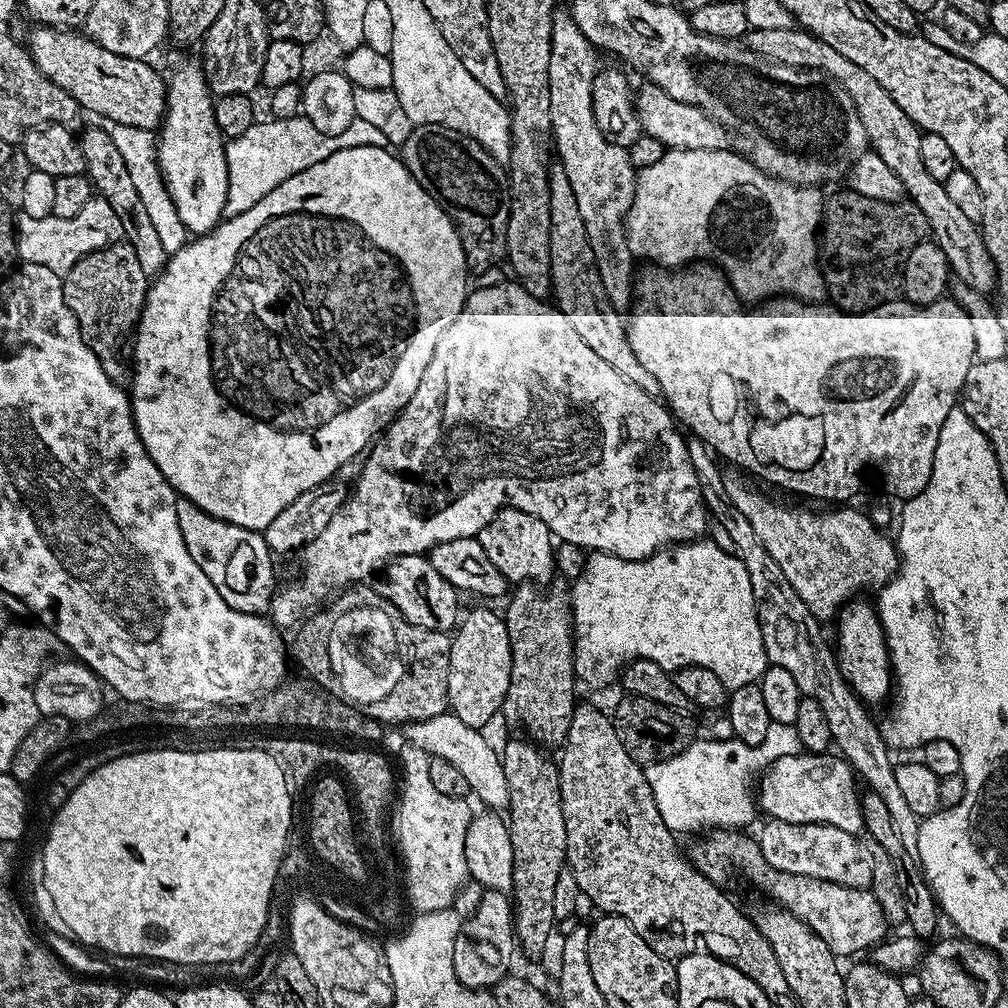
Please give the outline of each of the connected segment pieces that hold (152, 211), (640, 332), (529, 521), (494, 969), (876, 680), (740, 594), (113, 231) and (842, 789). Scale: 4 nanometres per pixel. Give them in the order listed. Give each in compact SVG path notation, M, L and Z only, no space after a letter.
M115 124L110 129L111 140L117 147L126 168L133 179L134 186L137 187L138 194L141 195L142 202L145 203L146 214L150 217L150 222L154 225L154 230L161 239L162 246L165 247L169 255L176 253L188 242L188 231L184 223L178 218L177 208L169 196L168 188L165 186L164 178L160 172L160 166L156 158L155 141L150 138L151 131L146 128L132 126L122 126Z
M696 262L687 270L665 270L663 267L656 266L648 272L644 277L639 277L638 283L635 285L634 292L638 299L635 301L634 307L631 309L632 317L627 317L626 327L628 330L628 341L634 350L634 354L638 354L638 362L642 362L642 366L646 366L646 370L650 370L650 374L654 374L654 378L658 378L658 386L660 387L659 395L666 401L673 417L691 435L697 440L703 440L713 453L725 456L732 464L737 464L740 468L745 468L748 472L753 472L756 476L761 476L768 484L777 484L780 488L789 488L792 492L797 492L800 496L813 496L816 500L842 500L838 502L848 502L851 496L856 496L860 492L860 487L864 484L864 479L868 475L877 476L884 483L884 488L892 496L900 496L899 498L907 498L917 496L926 486L926 482L930 482L930 474L934 466L934 450L938 446L938 430L942 430L942 422L946 422L946 414L950 414L950 410L957 407L958 397L964 391L964 383L966 382L966 370L970 370L970 366L977 359L976 347L974 346L974 324L970 322L970 318L966 314L966 310L957 304L955 299L945 298L936 304L927 304L925 308L918 308L914 304L909 304L907 300L901 298L892 300L889 304L883 304L877 308L871 308L868 312L841 312L835 306L827 306L823 303L805 303L797 298L776 298L771 302L765 303L763 306L745 306L736 292L732 289L728 282L728 277L717 265L712 262Z
M501 508L480 531L478 539L490 562L494 562L494 566L498 566L498 570L502 570L504 577L513 585L544 586L557 575L552 531L542 518L534 518L534 514L526 514L517 508Z
M485 891L478 910L461 923L454 950L450 953L452 969L468 988L491 990L504 976L509 975L512 955L517 955L518 941L514 927L514 904L505 893Z
M864 598L853 599L840 609L834 627L834 644L838 649L844 681L865 705L880 704L884 699L887 701L894 688L892 660L888 657L888 643L884 641L884 631L875 607L871 603L867 604Z
M709 538L693 540L687 544L678 544L656 552L645 560L623 560L605 552L592 552L589 560L585 562L580 577L570 584L570 603L572 606L572 635L574 637L574 655L572 665L576 667L576 678L581 685L589 684L592 688L604 688L607 684L617 683L626 662L634 660L649 660L662 666L669 674L686 666L702 666L706 670L714 670L718 678L729 690L738 686L757 683L766 669L770 667L768 655L762 642L762 630L756 617L756 603L754 590L750 590L750 574L746 574L746 566L740 561L735 551L729 550L723 543L715 544Z
M93 198L90 202L86 202L83 210L79 214L74 214L74 218L58 218L53 215L46 218L30 218L21 215L14 231L16 234L16 255L23 263L50 266L50 270L61 274L70 271L86 254L102 250L107 244L117 243L124 234L122 222L118 220L118 214L110 208L110 202L99 198Z
M801 750L797 756L778 758L768 767L758 780L758 808L765 817L791 824L829 824L838 830L846 830L853 834L865 831L864 818L860 809L861 793L856 792L858 777L848 761L839 754L823 752L806 752Z

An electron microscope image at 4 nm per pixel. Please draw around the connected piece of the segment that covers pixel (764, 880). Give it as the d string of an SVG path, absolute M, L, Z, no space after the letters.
M712 830L707 833L708 849L704 856L694 860L702 875L724 882L728 868L736 867L754 887L768 892L769 901L806 922L810 930L814 930L814 934L818 934L818 938L822 938L822 942L826 942L826 946L830 946L830 950L840 958L852 956L855 952L867 953L889 935L888 919L882 914L882 906L878 906L878 898L874 898L871 888L851 888L829 880L774 870L762 854L759 839L752 837L751 840L736 832L739 831Z

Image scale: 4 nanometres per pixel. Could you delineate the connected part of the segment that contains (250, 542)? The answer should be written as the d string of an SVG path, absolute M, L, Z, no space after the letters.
M177 499L178 530L182 530L182 542L190 550L190 558L202 566L206 578L214 582L214 590L230 607L239 612L264 614L271 609L272 597L278 591L276 572L272 569L274 553L266 546L263 531L255 532L242 526L234 526L219 520L202 510L194 502Z

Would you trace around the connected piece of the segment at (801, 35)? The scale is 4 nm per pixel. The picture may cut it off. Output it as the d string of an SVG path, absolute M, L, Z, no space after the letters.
M795 27L786 30L758 30L751 29L746 37L746 46L751 52L756 52L765 60L774 64L785 64L791 68L815 68L822 70L825 77L842 85L850 94L854 106L858 110L858 118L862 118L862 126L866 126L868 143L898 174L902 182L907 199L916 205L922 214L926 214L926 222L930 229L931 239L940 245L946 254L951 273L960 278L959 283L966 288L973 288L978 293L988 294L996 287L996 265L993 264L990 254L984 245L984 233L978 227L977 221L966 218L962 210L946 194L943 180L930 178L926 166L922 162L921 129L905 112L894 98L862 66L854 66L850 58L842 58L834 46L826 46L826 42L811 36Z

